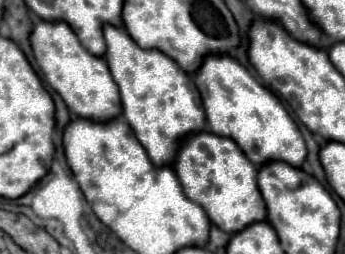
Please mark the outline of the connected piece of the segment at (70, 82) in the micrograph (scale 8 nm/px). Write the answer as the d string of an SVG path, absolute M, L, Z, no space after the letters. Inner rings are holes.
M37 21L31 31L31 49L47 83L63 97L71 113L85 119L113 119L121 115L121 99L107 61L89 53L65 21Z

